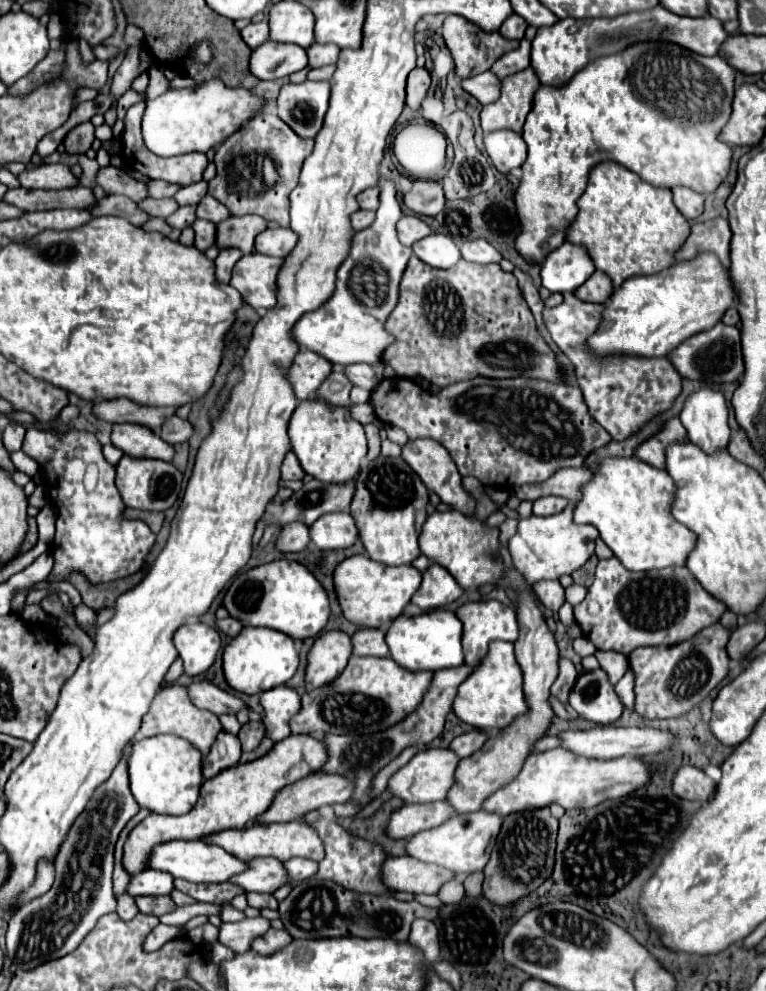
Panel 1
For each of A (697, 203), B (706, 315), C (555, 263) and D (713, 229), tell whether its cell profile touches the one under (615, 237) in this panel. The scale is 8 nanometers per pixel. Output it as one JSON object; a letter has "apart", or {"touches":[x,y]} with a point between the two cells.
{"A":{"touches":[677,208]},"B":{"touches":[645,273]},"C":{"touches":[584,250]},"D":{"touches":[683,242]}}

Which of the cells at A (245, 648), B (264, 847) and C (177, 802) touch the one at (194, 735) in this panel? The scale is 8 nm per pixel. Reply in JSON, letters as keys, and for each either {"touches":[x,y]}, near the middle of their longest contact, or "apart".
{"A":"apart","B":"apart","C":{"touches":[175,735]}}

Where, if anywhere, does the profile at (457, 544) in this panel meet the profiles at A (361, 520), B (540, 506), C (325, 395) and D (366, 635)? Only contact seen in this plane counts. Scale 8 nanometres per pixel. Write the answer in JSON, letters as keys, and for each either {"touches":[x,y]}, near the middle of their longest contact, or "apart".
{"A":{"touches":[418,543]},"B":"apart","C":"apart","D":"apart"}

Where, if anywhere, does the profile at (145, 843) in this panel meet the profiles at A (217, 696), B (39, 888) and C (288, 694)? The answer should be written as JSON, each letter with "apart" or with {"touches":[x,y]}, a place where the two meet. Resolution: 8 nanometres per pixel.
{"A":"apart","B":"apart","C":{"touches":[283,738]}}

